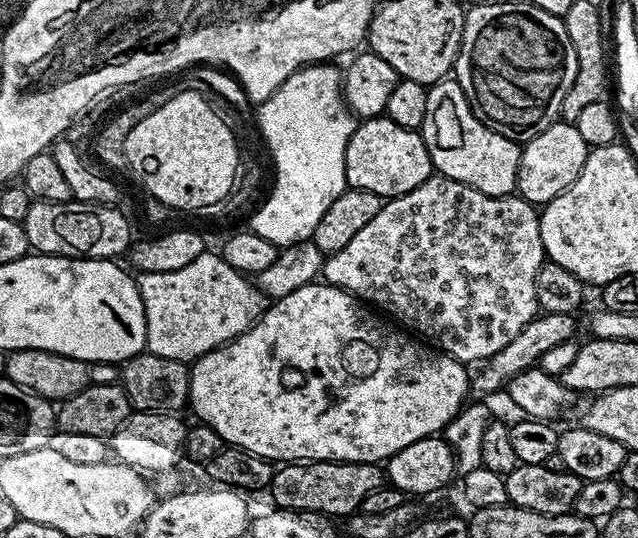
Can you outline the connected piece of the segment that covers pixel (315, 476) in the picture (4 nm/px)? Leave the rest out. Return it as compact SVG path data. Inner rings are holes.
M298 461L284 463L272 474L270 494L277 509L301 509L331 515L336 519L344 519L357 512L363 506L366 495L385 484L386 473L379 464L366 461Z

